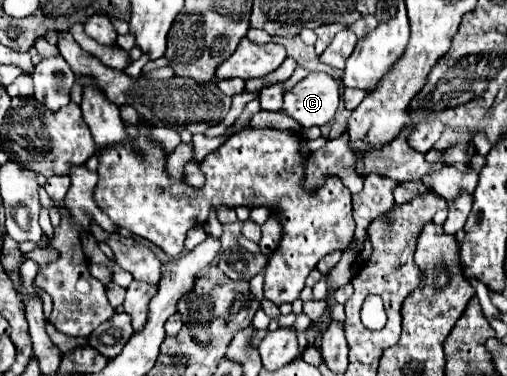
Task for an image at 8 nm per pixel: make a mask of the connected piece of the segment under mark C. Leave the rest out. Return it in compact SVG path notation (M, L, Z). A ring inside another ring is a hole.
M310 73L302 81L298 81L292 89L284 91L282 111L292 117L302 127L322 127L328 123L338 109L338 83L326 73Z

